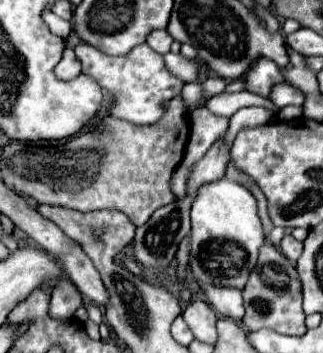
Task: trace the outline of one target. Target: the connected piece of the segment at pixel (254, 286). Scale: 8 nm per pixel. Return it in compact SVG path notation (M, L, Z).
M265 243L259 253L259 261L249 275L249 281L243 289L245 299L245 317L243 325L249 331L257 331L261 327L271 327L283 335L303 335L305 327L305 313L303 313L303 295L301 295L301 281L297 275L295 265L273 245Z

